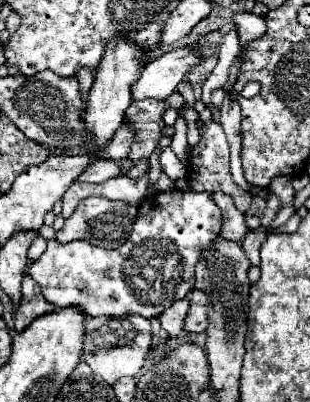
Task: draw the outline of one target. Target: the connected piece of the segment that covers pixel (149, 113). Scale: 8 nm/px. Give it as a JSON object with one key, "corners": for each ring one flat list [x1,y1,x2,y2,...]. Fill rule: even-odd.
{"corners":[[171,93,165,101,155,99,143,99,143,101,131,101,125,113,125,123,133,129,133,143,129,149,127,159,149,159,151,153,157,149,159,139,163,137,165,121,163,113,167,109,181,109,185,103,183,95]]}

